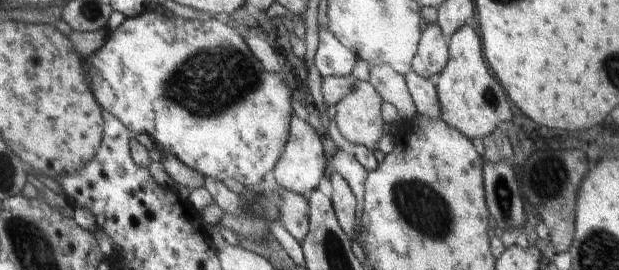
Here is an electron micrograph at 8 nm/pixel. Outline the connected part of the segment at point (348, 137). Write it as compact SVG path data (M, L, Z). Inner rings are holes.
M356 80L352 90L334 104L336 126L342 138L354 146L376 150L376 142L382 136L382 110L384 100L370 86L370 82Z

